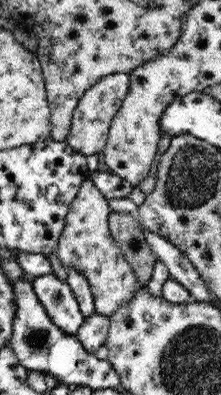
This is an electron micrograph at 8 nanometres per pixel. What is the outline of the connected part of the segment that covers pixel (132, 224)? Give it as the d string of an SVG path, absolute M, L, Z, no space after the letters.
M109 211L108 228L121 254L131 264L140 285L146 285L153 273L158 257L147 244L141 222L133 213Z

